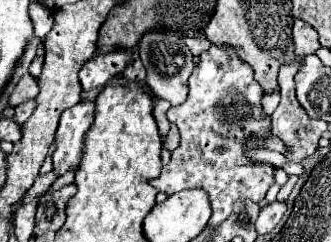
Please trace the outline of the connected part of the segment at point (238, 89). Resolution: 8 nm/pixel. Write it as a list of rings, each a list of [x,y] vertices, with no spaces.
[[[210,47],[200,53],[200,63],[188,79],[188,99],[178,107],[170,107],[168,121],[176,123],[180,131],[180,145],[172,151],[172,161],[162,169],[160,177],[150,181],[158,191],[168,195],[180,189],[204,189],[210,195],[212,217],[210,225],[220,225],[230,213],[234,199],[262,201],[268,187],[274,183],[274,167],[254,163],[244,157],[250,137],[266,137],[270,133],[270,119],[262,117],[262,87],[254,79],[254,71],[240,63],[230,47]]]

